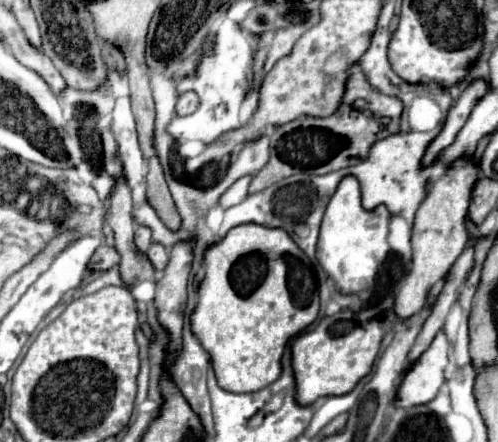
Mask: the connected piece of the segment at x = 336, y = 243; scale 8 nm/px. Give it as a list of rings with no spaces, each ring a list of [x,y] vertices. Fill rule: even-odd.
[[[345,175],[331,197],[321,231],[317,241],[317,259],[327,275],[331,275],[341,293],[361,293],[375,283],[375,275],[389,253],[387,243],[387,225],[389,225],[387,207],[375,207],[375,211],[367,211],[361,205],[359,181],[355,175]]]

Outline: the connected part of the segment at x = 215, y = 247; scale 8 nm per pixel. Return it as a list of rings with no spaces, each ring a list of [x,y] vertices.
[[[243,223],[243,225],[237,225],[233,229],[227,231],[227,235],[209,245],[205,249],[205,255],[203,255],[203,269],[205,269],[205,277],[199,285],[199,291],[197,291],[197,305],[195,305],[195,311],[191,313],[191,331],[193,335],[199,339],[199,343],[203,345],[203,349],[211,355],[211,361],[213,361],[213,371],[215,371],[215,377],[217,377],[217,383],[227,389],[227,391],[233,391],[233,393],[247,393],[247,391],[259,391],[267,385],[271,385],[275,379],[279,379],[281,375],[281,359],[283,359],[283,353],[285,353],[285,347],[287,343],[299,335],[303,329],[307,329],[315,319],[317,319],[317,313],[319,313],[319,297],[317,297],[317,279],[315,279],[315,271],[313,271],[313,265],[309,261],[309,257],[303,253],[303,249],[287,235],[287,231],[283,231],[281,227],[265,227],[265,225],[257,225],[257,223]]]

